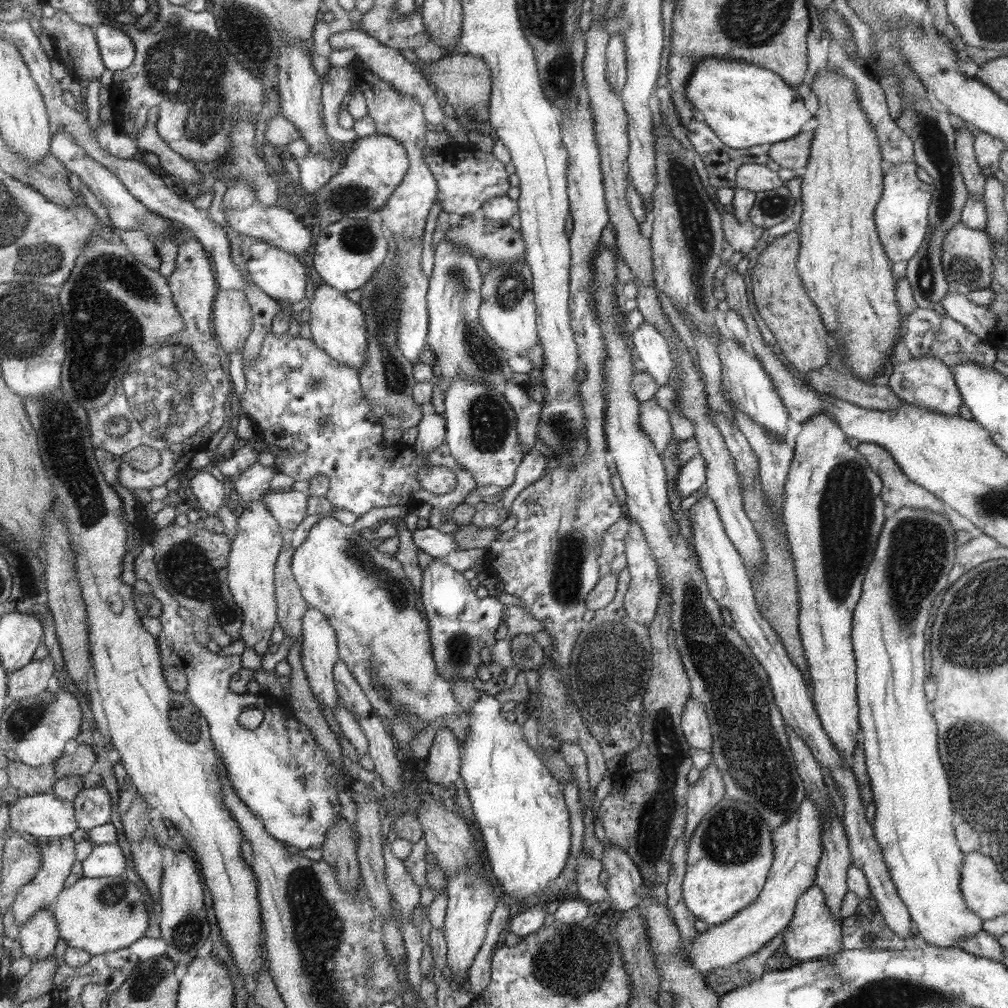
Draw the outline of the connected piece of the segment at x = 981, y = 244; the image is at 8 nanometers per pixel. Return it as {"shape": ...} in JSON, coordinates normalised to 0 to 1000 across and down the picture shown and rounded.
{"shape":[[[951,220],[937,235],[934,261],[943,288],[959,293],[964,288],[981,286],[985,277],[985,262],[987,262],[985,240],[980,231],[972,227],[960,226],[956,221]]]}

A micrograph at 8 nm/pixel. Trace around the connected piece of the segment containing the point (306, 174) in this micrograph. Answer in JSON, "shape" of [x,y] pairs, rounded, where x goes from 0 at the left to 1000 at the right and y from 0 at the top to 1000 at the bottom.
{"shape":[[[306,154],[304,157],[294,157],[298,170],[298,185],[308,194],[316,190],[327,178],[337,169],[337,161]]]}

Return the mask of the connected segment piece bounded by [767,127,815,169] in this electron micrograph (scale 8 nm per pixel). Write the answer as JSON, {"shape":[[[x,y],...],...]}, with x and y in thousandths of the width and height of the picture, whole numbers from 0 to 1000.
{"shape":[[[806,126],[792,133],[788,137],[765,144],[763,157],[771,161],[776,167],[794,167],[802,161],[804,142],[809,133]]]}

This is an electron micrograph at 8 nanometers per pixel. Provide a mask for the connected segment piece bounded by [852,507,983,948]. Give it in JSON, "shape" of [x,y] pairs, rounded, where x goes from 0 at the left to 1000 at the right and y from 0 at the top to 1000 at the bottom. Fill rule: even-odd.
{"shape":[[[897,503],[891,506],[881,508],[880,516],[877,517],[876,526],[872,530],[871,541],[868,544],[867,556],[861,563],[859,572],[856,576],[856,585],[853,590],[853,601],[849,602],[849,621],[845,621],[845,637],[849,637],[849,657],[853,657],[853,720],[856,724],[856,739],[858,748],[858,759],[860,760],[860,768],[866,787],[866,798],[869,801],[867,808],[867,832],[875,842],[879,858],[884,867],[885,875],[888,876],[892,890],[900,898],[905,914],[909,917],[911,929],[916,931],[917,935],[930,939],[950,939],[951,935],[964,927],[970,927],[975,923],[975,914],[970,908],[960,904],[957,898],[954,886],[952,885],[952,864],[956,859],[956,845],[950,839],[947,822],[944,820],[948,806],[945,804],[944,796],[942,796],[942,778],[940,778],[940,770],[937,764],[937,758],[933,756],[933,748],[931,748],[931,716],[929,712],[925,712],[919,704],[919,692],[917,692],[917,641],[919,641],[919,633],[915,631],[921,619],[921,611],[923,611],[923,603],[927,593],[937,585],[937,581],[940,581],[940,567],[946,562],[946,546],[948,546],[948,534],[950,528],[944,523],[940,513],[913,503]]]}

